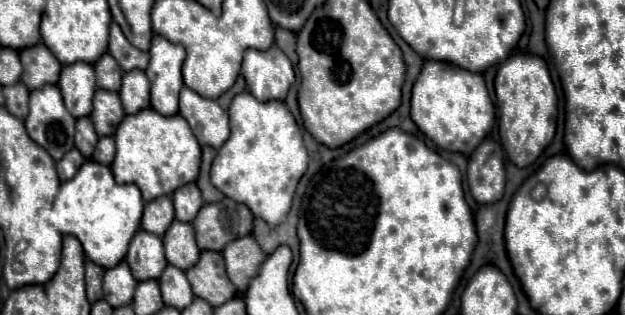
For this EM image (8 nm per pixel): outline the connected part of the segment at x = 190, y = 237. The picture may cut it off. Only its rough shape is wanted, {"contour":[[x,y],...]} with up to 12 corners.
{"contour":[[174,220],[164,234],[166,258],[180,270],[200,258],[192,224]]}

